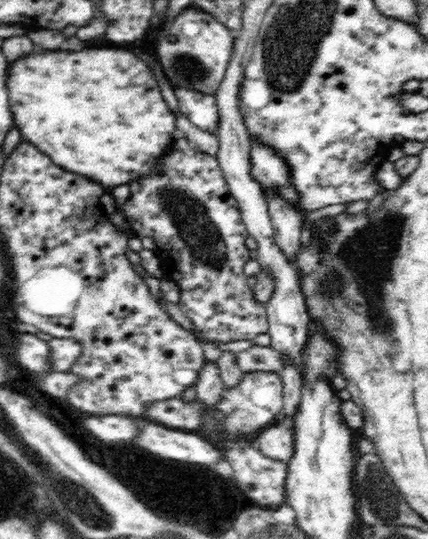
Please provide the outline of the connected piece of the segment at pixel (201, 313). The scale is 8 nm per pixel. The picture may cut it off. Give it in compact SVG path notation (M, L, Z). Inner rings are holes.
M186 139L174 140L169 153L157 163L157 169L145 177L137 177L135 181L129 183L129 189L131 189L131 197L118 208L118 211L127 219L132 229L136 232L136 237L151 237L155 243L155 252L162 260L163 277L167 280L173 281L179 286L179 303L178 306L193 323L194 327L202 332L202 335L208 339L208 341L221 343L231 343L231 341L241 341L241 339L254 339L261 333L268 333L269 320L266 312L266 304L259 303L253 295L252 288L247 285L249 277L245 276L243 272L243 266L250 260L249 249L245 246L245 239L248 236L248 229L243 223L242 214L239 210L237 201L231 195L229 186L225 182L223 171L219 166L219 163L215 156L202 153L195 149L191 143Z

